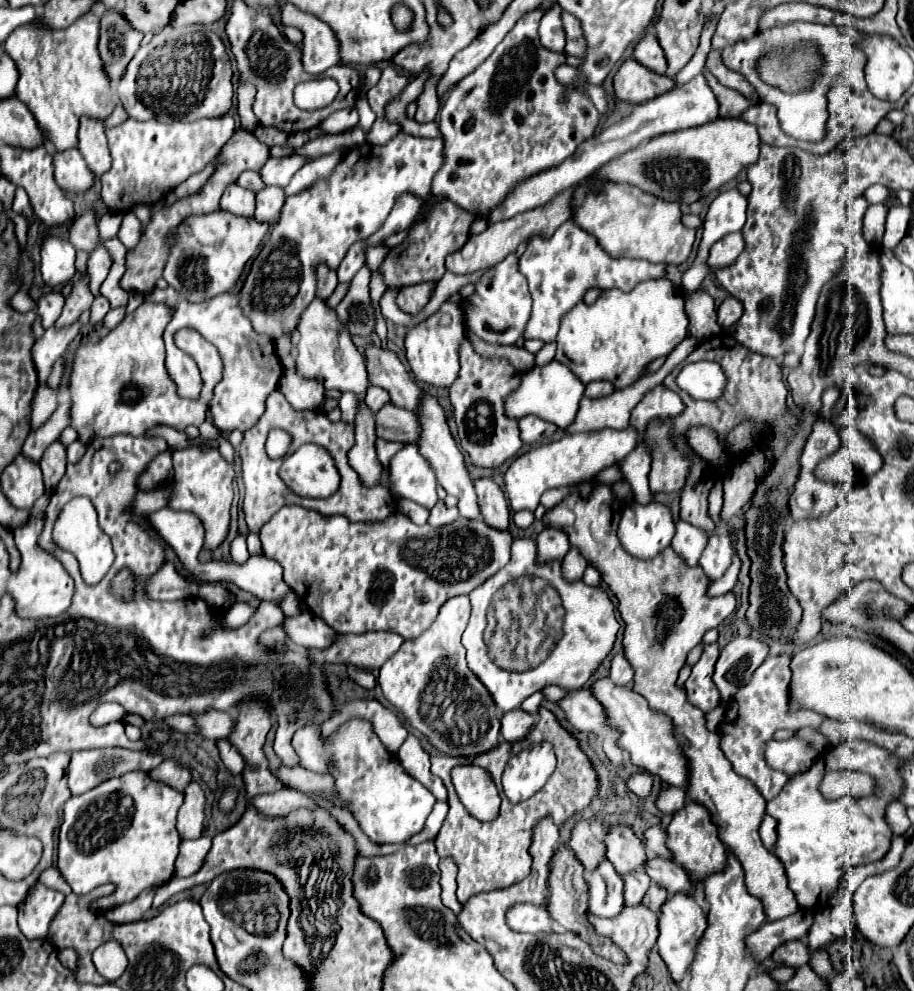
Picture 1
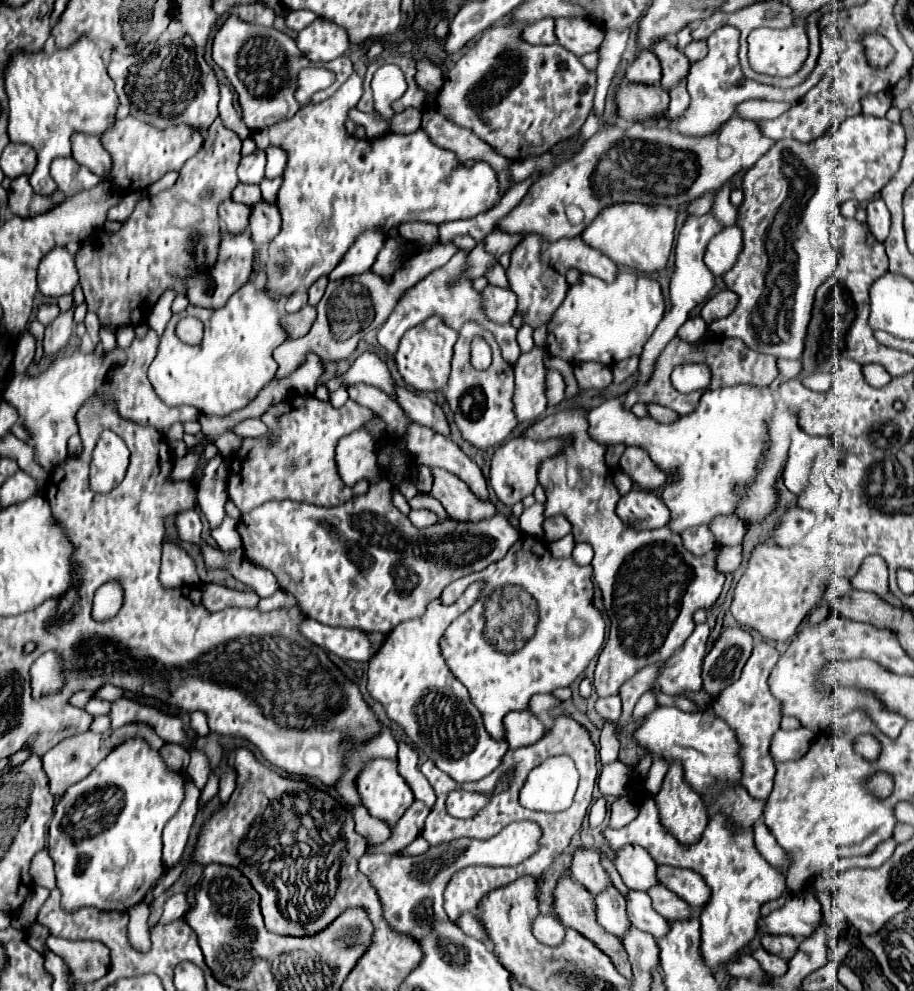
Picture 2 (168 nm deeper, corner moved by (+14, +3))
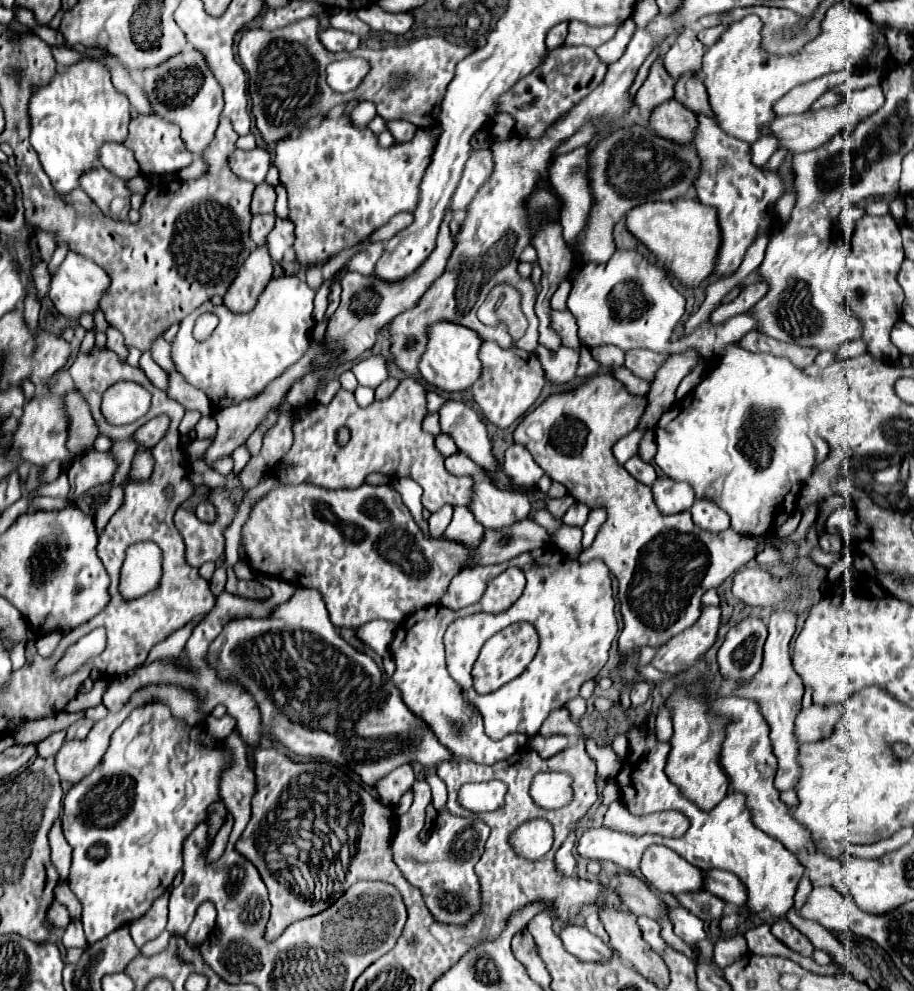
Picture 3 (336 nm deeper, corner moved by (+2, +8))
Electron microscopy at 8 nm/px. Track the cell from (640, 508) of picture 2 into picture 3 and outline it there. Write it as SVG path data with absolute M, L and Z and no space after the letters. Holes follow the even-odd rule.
M670 477L658 479L652 485L654 499L658 503L658 509L666 515L678 513L678 511L688 511L694 503L694 489L688 483L674 481Z

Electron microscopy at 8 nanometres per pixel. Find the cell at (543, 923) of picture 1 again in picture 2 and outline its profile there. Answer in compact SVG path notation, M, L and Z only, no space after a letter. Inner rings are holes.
M538 914L532 922L532 934L544 944L560 944L564 938L564 926L550 914Z

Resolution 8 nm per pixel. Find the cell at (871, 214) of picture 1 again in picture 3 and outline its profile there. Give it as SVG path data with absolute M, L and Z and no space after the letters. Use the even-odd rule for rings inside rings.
M884 199L868 201L864 211L866 211L866 215L886 215L888 213L888 201L884 201Z

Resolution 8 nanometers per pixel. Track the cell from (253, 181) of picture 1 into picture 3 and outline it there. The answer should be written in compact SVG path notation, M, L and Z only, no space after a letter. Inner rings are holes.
M260 183L256 185L254 197L252 197L252 215L264 215L264 213L274 213L274 201L276 201L276 193L274 187L268 183Z

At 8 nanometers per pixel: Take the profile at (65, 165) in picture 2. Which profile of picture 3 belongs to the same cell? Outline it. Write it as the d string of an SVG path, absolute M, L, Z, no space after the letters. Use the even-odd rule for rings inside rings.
M104 167L88 171L80 181L86 195L100 207L100 211L110 219L128 219L130 211L130 189L126 181L112 175Z

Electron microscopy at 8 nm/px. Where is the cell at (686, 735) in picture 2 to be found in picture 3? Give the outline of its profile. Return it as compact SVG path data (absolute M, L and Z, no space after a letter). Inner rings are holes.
M718 697L714 701L714 713L728 715L730 725L726 731L726 739L722 743L722 767L726 775L732 779L732 789L742 791L746 795L748 807L752 811L754 823L768 835L776 837L790 853L798 855L802 851L818 851L818 847L812 841L810 831L798 823L792 815L792 811L786 807L786 803L780 801L780 791L774 787L774 775L776 775L776 759L770 745L770 727L766 719L760 715L758 701L754 699L742 699L742 697ZM744 711L756 711L750 715L758 717L744 717Z

